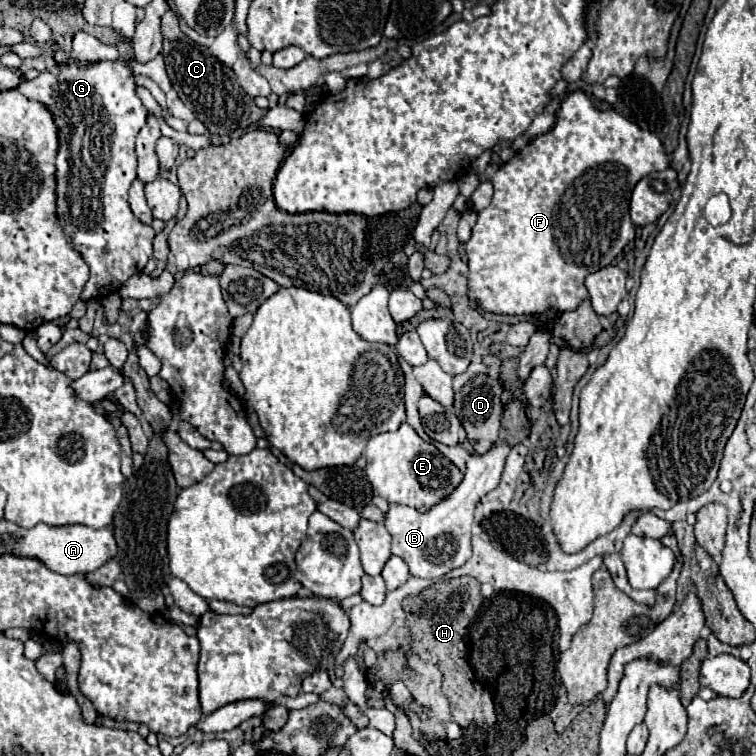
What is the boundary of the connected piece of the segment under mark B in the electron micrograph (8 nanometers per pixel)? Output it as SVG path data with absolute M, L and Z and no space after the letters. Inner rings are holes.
M497 442L485 456L469 458L469 468L463 482L455 488L451 496L433 506L429 512L417 512L409 506L391 504L385 516L385 528L393 536L391 552L401 556L409 566L409 572L417 578L437 580L443 578L449 570L463 566L471 556L471 524L473 512L481 496L491 492L501 478L505 458L509 454L509 444Z

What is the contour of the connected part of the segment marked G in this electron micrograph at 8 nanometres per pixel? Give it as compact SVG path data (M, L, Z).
M97 62L91 68L59 64L17 88L27 98L49 106L55 116L59 130L57 218L91 272L81 292L83 302L117 292L151 258L155 230L137 220L127 202L127 190L137 178L135 136L147 120L131 74L123 62Z

